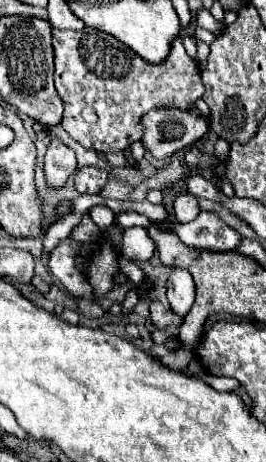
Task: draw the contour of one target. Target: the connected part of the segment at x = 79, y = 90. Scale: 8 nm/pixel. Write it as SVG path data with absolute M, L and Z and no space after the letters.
M82 28L78 32L74 30L56 30L52 32L52 44L54 44L54 82L58 96L64 102L64 118L62 128L82 146L92 148L100 154L104 152L118 152L128 148L132 142L140 140L144 134L142 116L150 112L152 108L180 108L188 110L198 98L204 94L204 84L200 80L200 70L192 58L188 58L184 44L180 38L172 42L170 54L162 64L150 64L144 58L140 58L136 52L132 52L126 44L112 38L110 34L96 30L96 28Z

